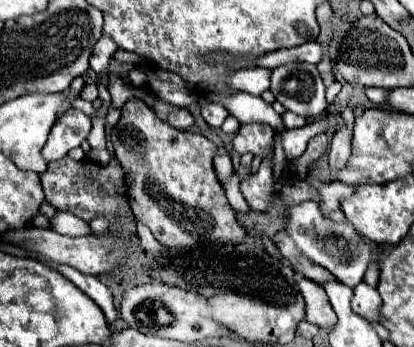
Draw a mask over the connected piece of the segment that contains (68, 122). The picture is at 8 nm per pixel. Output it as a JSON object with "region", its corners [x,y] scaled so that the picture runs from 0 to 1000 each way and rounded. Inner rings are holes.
{"region":[[[171,311],[157,329],[147,329],[147,340],[138,340],[118,386],[118,409],[99,438],[109,467],[118,473],[157,455],[171,427],[196,421],[215,389],[215,375],[220,375],[220,340],[205,334],[196,317]]]}

